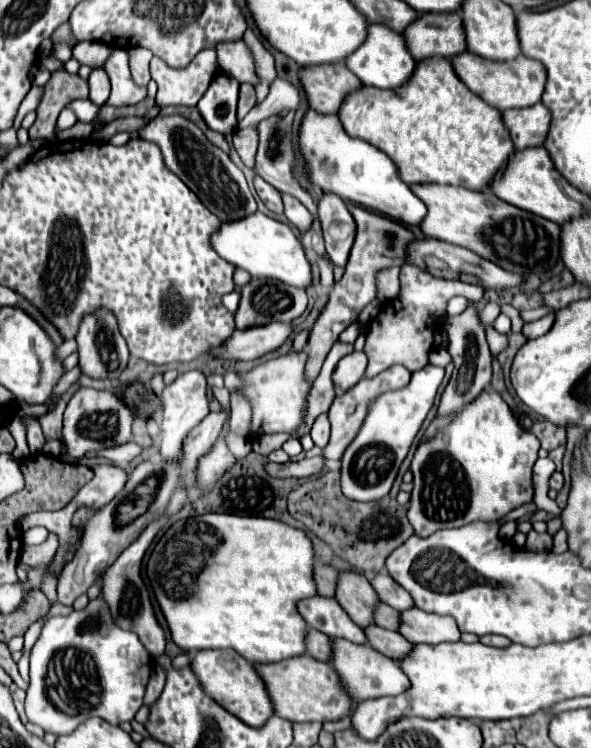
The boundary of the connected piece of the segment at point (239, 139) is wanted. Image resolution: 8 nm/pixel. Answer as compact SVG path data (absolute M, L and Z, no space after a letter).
M254 127L238 129L234 133L234 147L244 161L244 165L254 167L254 155L256 155L256 145L258 145L258 133Z

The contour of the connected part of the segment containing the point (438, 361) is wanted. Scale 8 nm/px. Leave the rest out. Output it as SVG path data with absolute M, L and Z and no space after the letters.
M432 349L430 351L430 355L428 355L428 363L432 363L432 365L440 365L440 367L446 367L448 363L450 363L450 353L446 351L446 349Z

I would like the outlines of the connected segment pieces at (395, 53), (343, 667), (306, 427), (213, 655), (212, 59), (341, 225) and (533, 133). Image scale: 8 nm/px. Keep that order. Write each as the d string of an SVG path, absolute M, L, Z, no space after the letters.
M368 25L368 41L356 49L352 57L348 57L346 67L364 81L364 85L378 87L378 89L398 89L416 71L416 61L412 59L406 39L400 33L394 33L392 29L384 29L384 25Z
M336 641L336 659L332 657L332 667L340 675L344 687L352 693L354 701L366 701L384 695L400 695L410 689L410 679L400 669L400 665L390 657L384 657L370 645L352 645L350 641Z
M334 343L334 347L330 349L324 365L322 365L322 371L320 371L320 377L314 381L308 397L306 397L306 413L304 413L304 421L302 421L302 427L298 429L298 435L292 437L292 433L282 433L280 435L280 443L286 443L288 439L300 439L304 435L310 433L312 429L312 423L316 421L318 415L326 413L330 409L330 403L334 401L334 387L332 387L332 371L338 363L340 357L348 355L352 351L352 345L346 345L346 343Z
M212 649L212 651L198 651L192 659L192 669L200 683L204 685L206 693L216 699L224 709L232 715L242 719L250 727L264 727L266 721L274 715L274 703L268 695L266 683L256 671L252 663L248 663L240 653L234 649Z
M206 49L196 55L196 59L184 67L174 69L162 59L154 57L150 61L152 79L158 83L156 103L164 105L186 105L194 107L200 101L202 93L208 89L212 77L218 73L216 51Z
M322 193L318 201L318 215L324 229L326 253L336 267L344 267L356 235L356 225L348 213L346 203L334 193Z
M542 103L526 109L506 109L502 117L508 125L508 131L512 133L516 149L542 147L552 125L552 115Z

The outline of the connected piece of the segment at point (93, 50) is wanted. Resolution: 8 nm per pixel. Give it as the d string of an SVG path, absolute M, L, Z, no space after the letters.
M82 41L74 47L74 57L80 63L88 63L92 67L102 67L102 63L108 59L108 53L112 51L110 45L106 43L90 43L90 41Z

